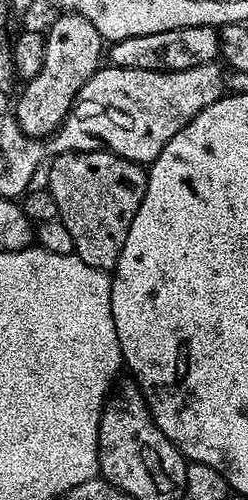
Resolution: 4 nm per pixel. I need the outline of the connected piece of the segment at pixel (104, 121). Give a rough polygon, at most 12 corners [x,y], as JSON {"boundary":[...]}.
{"boundary":[[213,62],[101,66],[49,153],[151,165],[226,92]]}

